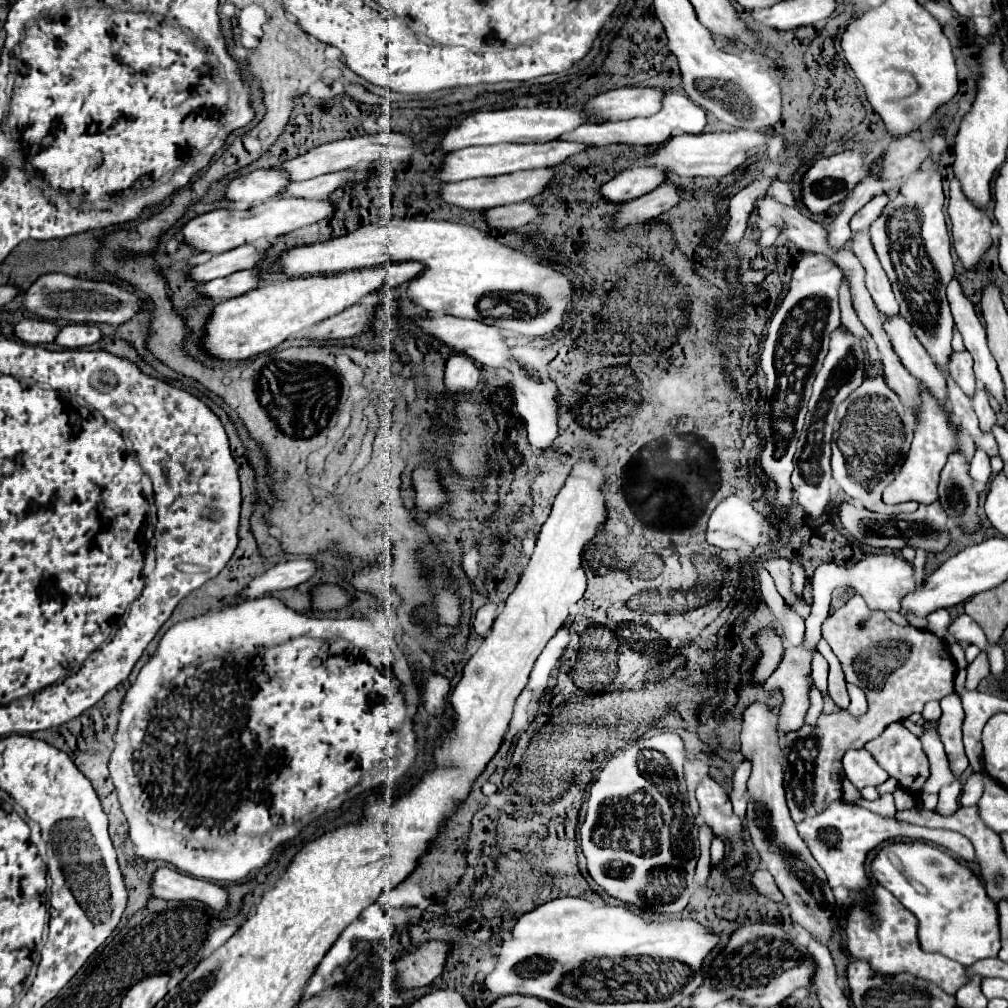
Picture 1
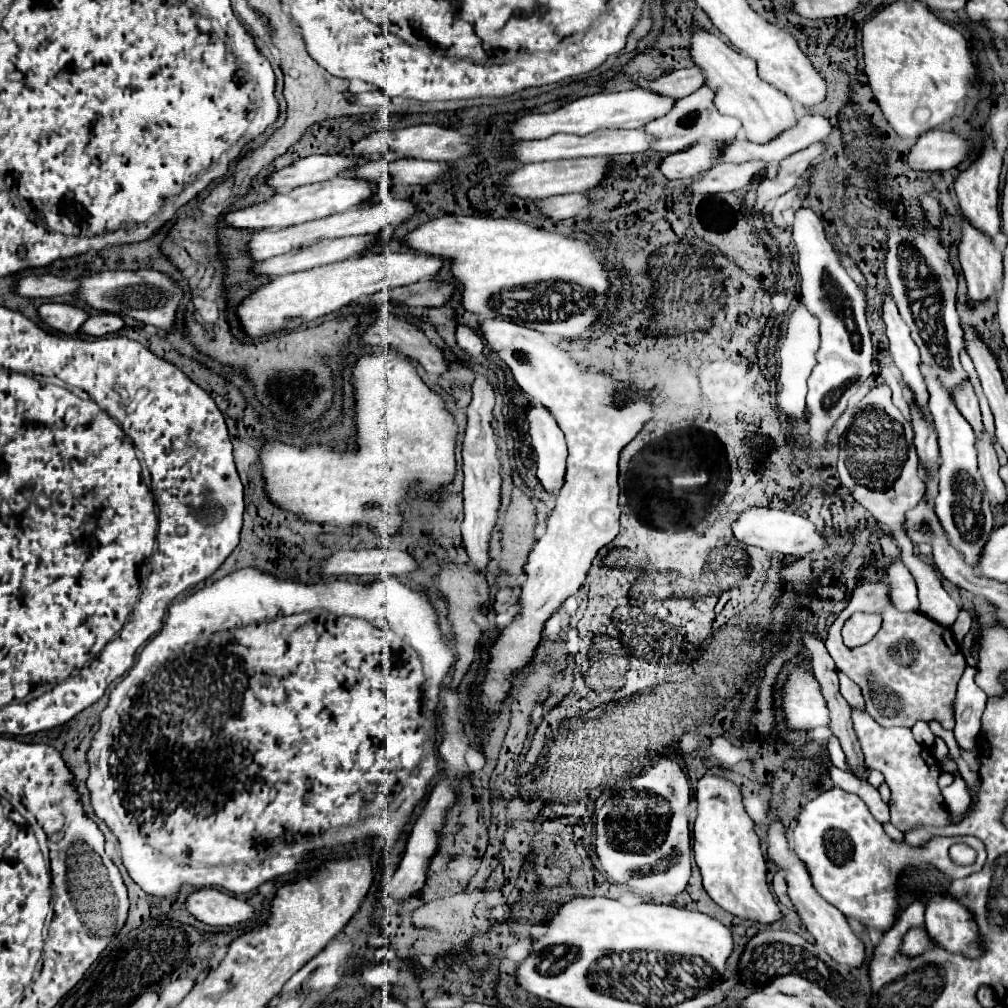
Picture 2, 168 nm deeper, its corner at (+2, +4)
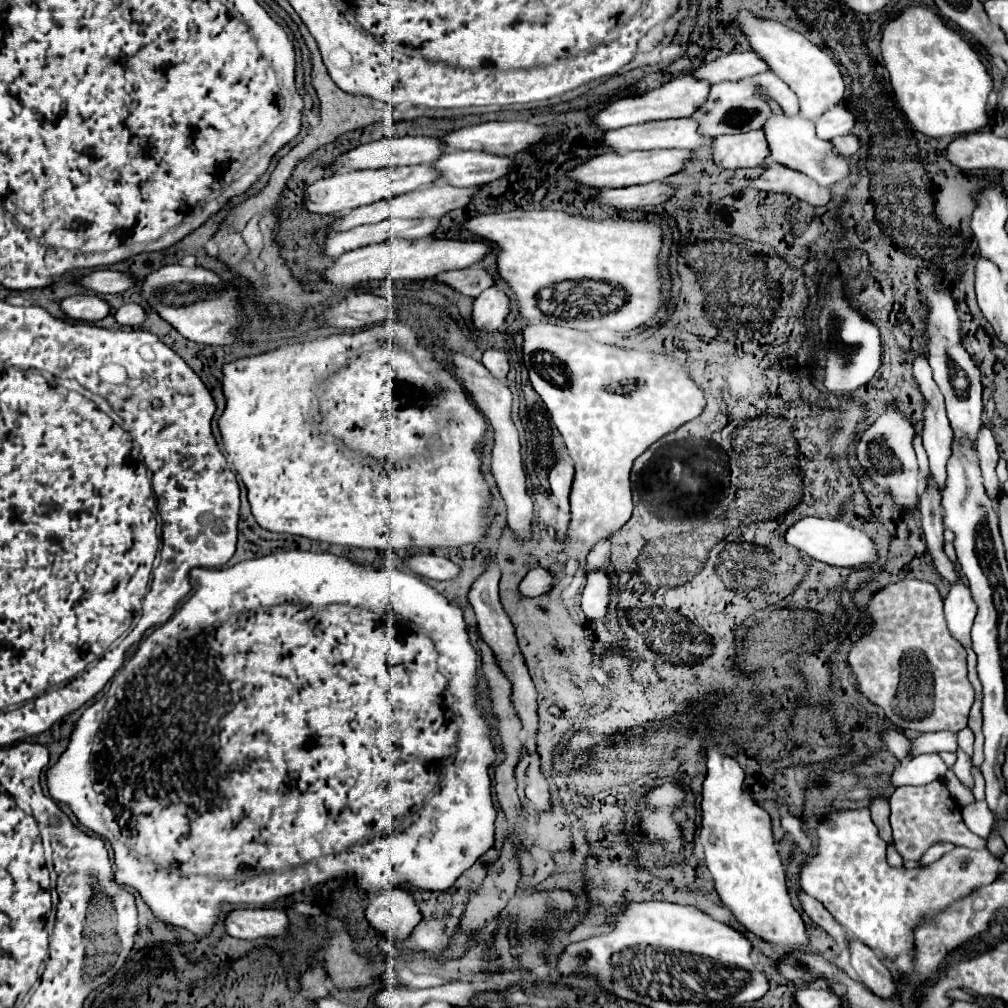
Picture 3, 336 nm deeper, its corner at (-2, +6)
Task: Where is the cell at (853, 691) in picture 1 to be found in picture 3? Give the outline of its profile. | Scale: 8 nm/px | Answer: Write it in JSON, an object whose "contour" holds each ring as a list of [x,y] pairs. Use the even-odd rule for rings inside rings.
{"contour":[[[935,780],[927,786],[905,786],[897,788],[891,796],[891,828],[895,848],[903,860],[919,862],[929,846],[935,842],[951,842],[955,846],[967,846],[973,850],[985,848],[985,840],[975,836],[963,822],[947,786],[943,780]]]}

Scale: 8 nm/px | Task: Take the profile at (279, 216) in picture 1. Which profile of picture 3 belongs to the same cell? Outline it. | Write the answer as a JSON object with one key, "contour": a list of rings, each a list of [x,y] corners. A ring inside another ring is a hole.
{"contour":[[[385,166],[377,170],[355,170],[355,172],[337,172],[327,178],[317,180],[305,192],[305,208],[315,214],[329,214],[335,220],[349,214],[359,206],[367,206],[385,198],[407,194],[421,186],[429,186],[439,178],[439,172],[433,166]]]}

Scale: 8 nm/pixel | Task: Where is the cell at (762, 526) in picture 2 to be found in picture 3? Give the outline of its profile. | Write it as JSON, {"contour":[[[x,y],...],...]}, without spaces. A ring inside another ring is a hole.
{"contour":[[[803,518],[785,532],[787,544],[799,548],[807,556],[839,568],[861,568],[877,560],[877,544],[859,528],[831,518]]]}

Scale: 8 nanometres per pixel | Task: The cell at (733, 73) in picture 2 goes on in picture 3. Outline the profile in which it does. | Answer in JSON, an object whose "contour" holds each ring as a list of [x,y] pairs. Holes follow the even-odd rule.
{"contour":[[[775,108],[775,116],[771,116],[771,120],[767,120],[763,130],[765,130],[765,136],[769,140],[771,160],[809,176],[819,186],[831,186],[831,184],[835,184],[835,182],[839,182],[851,174],[851,170],[849,170],[851,158],[837,154],[833,150],[831,142],[819,140],[815,134],[815,124],[811,120],[805,120],[801,116],[787,118],[779,112],[779,108]]]}

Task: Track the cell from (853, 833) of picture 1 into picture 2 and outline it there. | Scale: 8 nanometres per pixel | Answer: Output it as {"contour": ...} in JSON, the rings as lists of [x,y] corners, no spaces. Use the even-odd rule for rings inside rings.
{"contour":[[[839,786],[819,794],[799,814],[793,832],[795,854],[807,862],[809,874],[819,888],[819,894],[837,906],[845,916],[853,916],[863,924],[877,930],[889,930],[895,922],[897,896],[899,896],[899,874],[905,868],[917,868],[921,864],[933,864],[951,878],[965,878],[979,872],[987,852],[975,836],[933,836],[921,846],[911,846],[905,840],[897,842],[889,838],[883,826],[871,816],[867,804]],[[965,842],[977,852],[977,860],[969,866],[959,866],[949,858],[949,846]]]}

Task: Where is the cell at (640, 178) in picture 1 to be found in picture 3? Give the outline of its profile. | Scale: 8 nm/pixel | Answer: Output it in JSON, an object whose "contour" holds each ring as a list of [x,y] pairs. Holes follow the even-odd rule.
{"contour":[[[753,130],[735,136],[717,136],[713,150],[715,164],[723,168],[763,166],[769,156],[769,144],[763,130]]]}

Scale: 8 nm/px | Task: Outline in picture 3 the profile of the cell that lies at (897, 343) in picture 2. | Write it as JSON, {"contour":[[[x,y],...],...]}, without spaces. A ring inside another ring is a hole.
{"contour":[[[919,356],[915,358],[913,362],[913,378],[917,380],[919,384],[919,390],[925,398],[925,428],[923,428],[923,448],[929,456],[929,464],[931,464],[931,474],[933,474],[933,480],[935,484],[939,486],[939,492],[943,492],[945,488],[945,480],[947,480],[947,462],[951,458],[951,442],[953,442],[953,432],[951,432],[951,426],[949,426],[949,418],[947,418],[947,412],[945,412],[945,402],[943,402],[943,394],[937,386],[937,382],[933,380],[933,374],[931,374],[931,366],[927,364],[925,356]]]}

